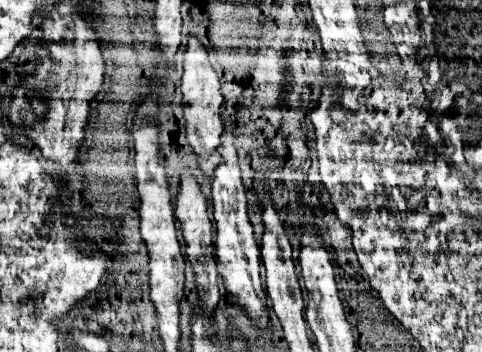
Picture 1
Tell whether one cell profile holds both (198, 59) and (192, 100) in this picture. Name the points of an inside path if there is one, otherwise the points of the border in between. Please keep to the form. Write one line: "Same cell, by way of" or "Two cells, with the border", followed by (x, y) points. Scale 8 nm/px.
Same cell, by way of (193, 80)

